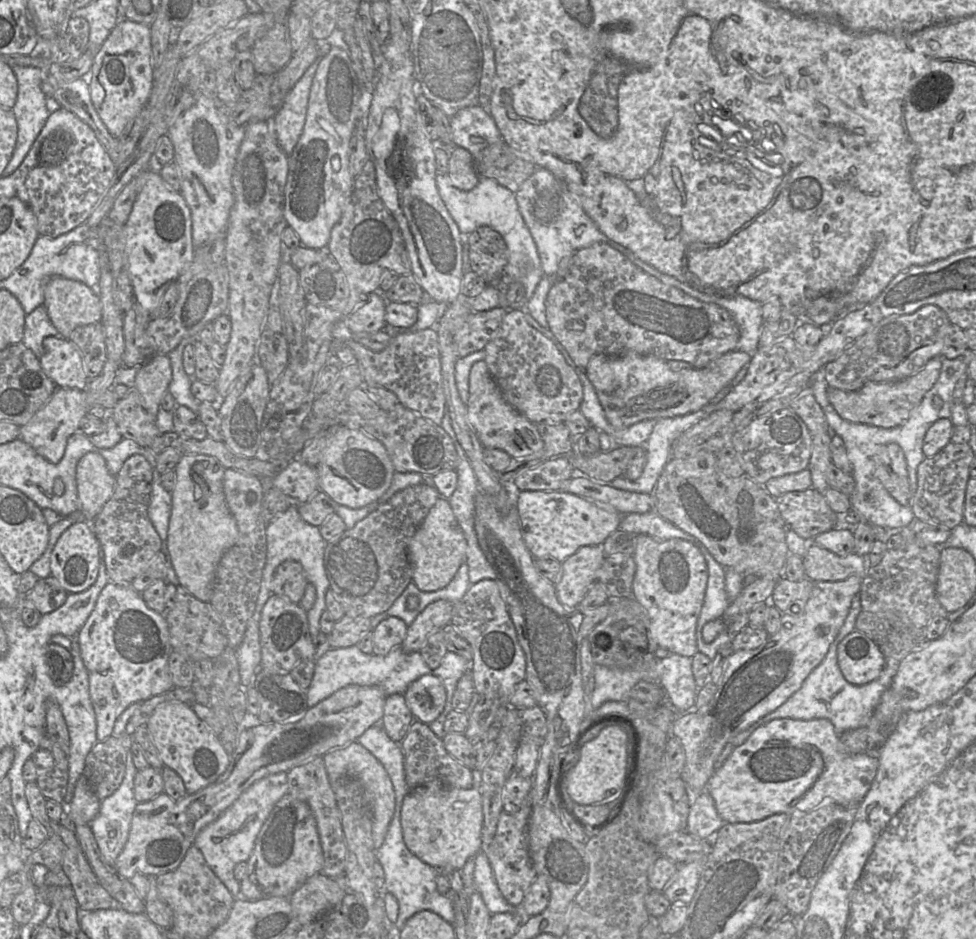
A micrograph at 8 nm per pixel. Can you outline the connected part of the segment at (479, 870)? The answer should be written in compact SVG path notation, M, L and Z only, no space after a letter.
M480 851L473 859L474 889L481 894L490 913L523 914L520 908L511 905L502 895L485 853Z

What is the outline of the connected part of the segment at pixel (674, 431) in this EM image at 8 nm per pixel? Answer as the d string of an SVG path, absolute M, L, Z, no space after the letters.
M710 403L687 415L656 420L652 433L644 444L647 460L641 476L633 481L617 477L609 485L620 490L652 494L658 478L672 457L672 445L675 440L713 412L715 404Z

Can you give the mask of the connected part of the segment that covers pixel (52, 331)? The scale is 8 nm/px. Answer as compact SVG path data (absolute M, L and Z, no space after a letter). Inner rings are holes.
M43 305L26 315L22 343L37 357L41 357L44 353L42 344L44 338L58 335L59 332L51 322Z

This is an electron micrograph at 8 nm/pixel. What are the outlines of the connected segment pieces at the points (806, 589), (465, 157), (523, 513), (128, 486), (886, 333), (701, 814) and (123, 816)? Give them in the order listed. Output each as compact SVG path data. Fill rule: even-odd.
M784 577L777 580L769 603L782 613L790 614L791 605L796 600L808 601L814 581L804 578L801 581L790 581Z
M453 148L450 152L447 175L452 185L462 191L475 188L479 175L475 169L474 156L464 148Z
M562 490L520 491L517 511L522 538L532 556L554 558L561 563L583 546L603 544L609 535L619 530L622 517L627 515Z
M140 454L128 457L120 471L115 476L115 488L111 498L105 503L101 512L93 520L86 522L91 524L101 548L101 561L105 565L110 582L119 585L130 585L131 582L142 574L148 567L154 556L161 552L161 539L148 517L148 506L152 490L152 469L148 461Z
M932 304L910 314L886 317L823 367L827 384L845 391L856 391L867 382L907 378L922 369L930 359L941 355L950 324L946 313Z
M706 791L698 794L690 806L685 831L695 837L711 839L724 824L710 794Z
M125 750L126 770L124 779L119 788L111 796L101 801L98 814L89 823L103 860L108 866L112 867L126 845L133 813L136 805L138 804L134 796L134 778L138 770L133 763L130 750Z

